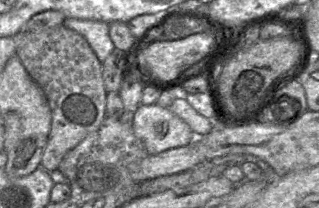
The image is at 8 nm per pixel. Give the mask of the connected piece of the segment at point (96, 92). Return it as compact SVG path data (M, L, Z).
M63 24L25 33L16 54L47 98L51 127L40 166L48 172L57 171L66 153L97 129L106 116L102 63L88 41Z

